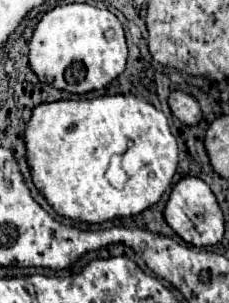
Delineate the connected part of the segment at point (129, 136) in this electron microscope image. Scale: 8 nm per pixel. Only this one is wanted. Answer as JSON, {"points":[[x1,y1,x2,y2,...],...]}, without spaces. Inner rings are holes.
{"points":[[133,95,81,97,37,105,23,133,25,159,35,189,57,215,89,225,139,215,153,207,171,185,178,166,179,147,171,130,172,114,166,102,163,109,167,113],[125,141,127,181,123,189,117,189,105,179,105,171,109,169,109,157]]}

